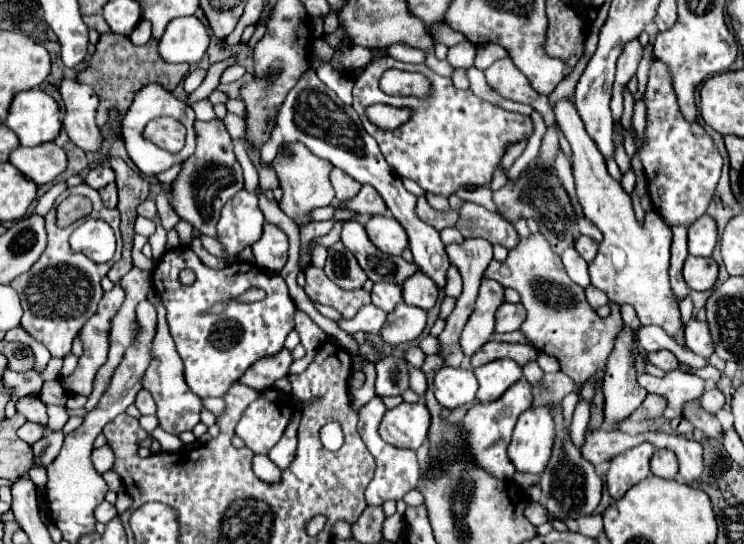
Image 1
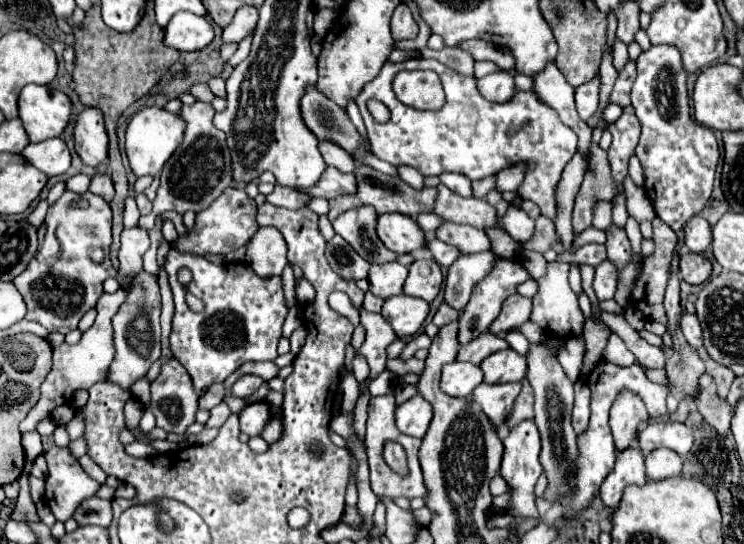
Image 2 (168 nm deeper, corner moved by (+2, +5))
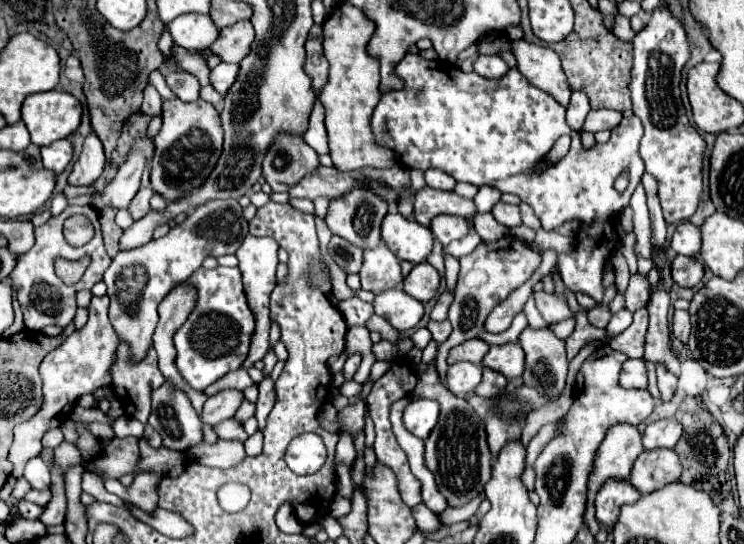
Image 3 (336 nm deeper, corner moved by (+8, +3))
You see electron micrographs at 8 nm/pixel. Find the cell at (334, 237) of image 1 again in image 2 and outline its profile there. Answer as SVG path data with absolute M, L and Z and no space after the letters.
M355 168L355 176L357 176L357 194L353 196L339 196L329 200L331 210L329 210L329 220L333 222L341 212L351 210L351 208L359 208L359 206L373 206L377 214L385 214L385 212L401 212L413 220L417 220L419 214L423 212L433 212L433 200L437 200L437 190L435 188L423 188L423 190L415 190L409 184L405 184L403 180L395 180L387 174L381 174L373 168Z

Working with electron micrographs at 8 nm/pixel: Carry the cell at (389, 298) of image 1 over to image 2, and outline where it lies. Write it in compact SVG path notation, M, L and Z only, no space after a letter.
M391 262L391 264L383 264L383 266L373 264L369 270L371 292L383 300L389 296L401 294L405 278L407 278L407 268L401 266L399 262Z

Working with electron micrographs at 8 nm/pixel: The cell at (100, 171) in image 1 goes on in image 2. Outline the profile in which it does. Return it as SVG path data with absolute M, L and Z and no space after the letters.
M77 174L77 176L71 176L71 178L67 180L67 190L77 192L77 194L83 194L83 192L87 192L89 182L91 182L91 176L87 176L87 174Z

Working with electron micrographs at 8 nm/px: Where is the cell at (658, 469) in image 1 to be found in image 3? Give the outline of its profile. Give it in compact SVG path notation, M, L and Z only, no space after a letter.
M643 450L633 464L629 482L641 492L651 494L665 484L677 482L681 474L681 462L675 450Z

